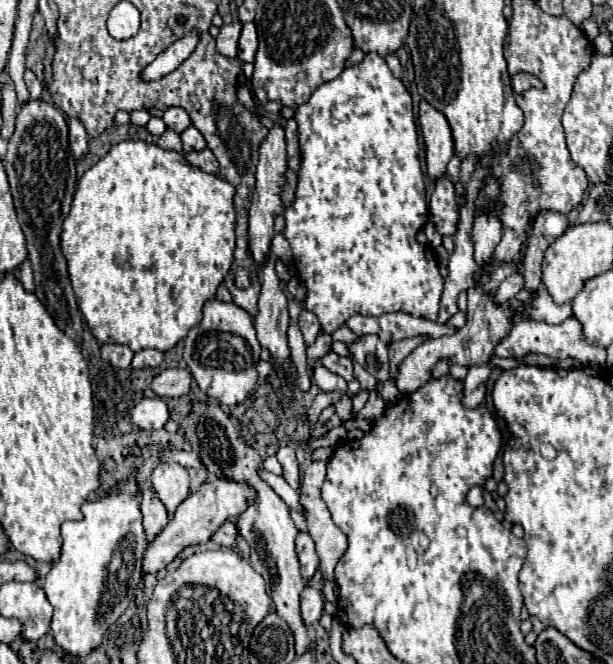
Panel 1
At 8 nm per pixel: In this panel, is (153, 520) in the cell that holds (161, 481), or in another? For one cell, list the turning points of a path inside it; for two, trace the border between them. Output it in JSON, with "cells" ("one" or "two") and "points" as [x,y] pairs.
{"cells":"two","points":[[149,485],[152,486],[153,492],[156,494],[157,500],[160,500],[161,504],[164,504],[165,512],[167,512],[169,520]]}

